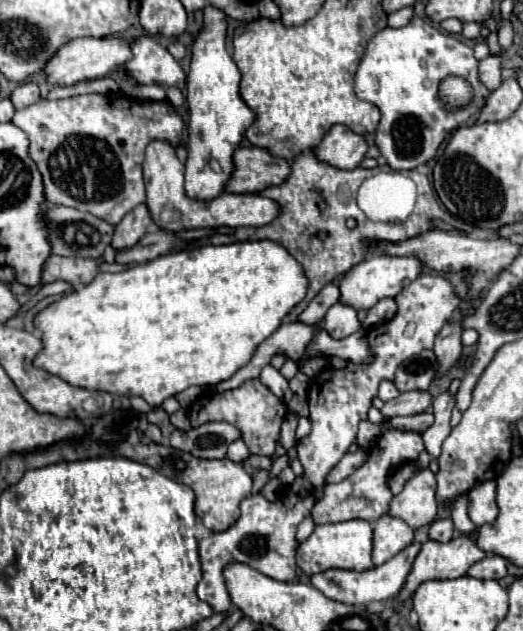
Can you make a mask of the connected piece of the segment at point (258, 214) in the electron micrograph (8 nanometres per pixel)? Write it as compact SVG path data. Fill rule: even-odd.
M153 139L145 149L145 187L149 199L149 211L157 227L165 231L181 231L181 229L215 229L221 225L227 227L263 227L271 223L279 213L281 207L277 201L261 197L261 195L235 195L235 193L221 193L217 199L211 201L195 201L185 195L183 189L183 163L177 159L175 147L169 141Z

